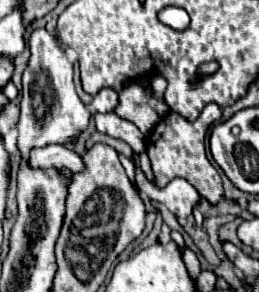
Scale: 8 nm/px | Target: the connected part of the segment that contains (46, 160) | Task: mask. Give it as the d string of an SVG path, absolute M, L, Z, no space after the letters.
M49 145L45 149L33 149L29 161L37 169L39 167L41 169L45 169L45 167L59 167L61 169L61 167L65 167L65 169L71 169L73 173L83 169L81 157L75 151L71 151L69 147L63 147L63 145Z

